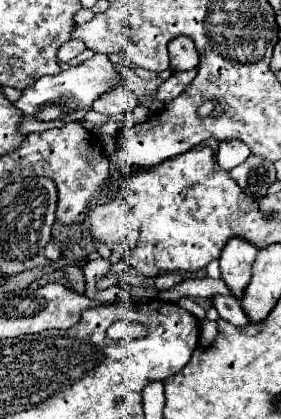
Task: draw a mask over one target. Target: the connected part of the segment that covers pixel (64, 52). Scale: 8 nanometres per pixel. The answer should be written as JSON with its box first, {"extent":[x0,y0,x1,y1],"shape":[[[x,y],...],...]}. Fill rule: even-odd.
{"extent":[58,40,86,62],"shape":[[[70,40],[70,42],[66,42],[66,44],[58,50],[58,60],[68,62],[70,58],[78,56],[82,50],[86,50],[86,44],[84,44],[82,40]]]}

